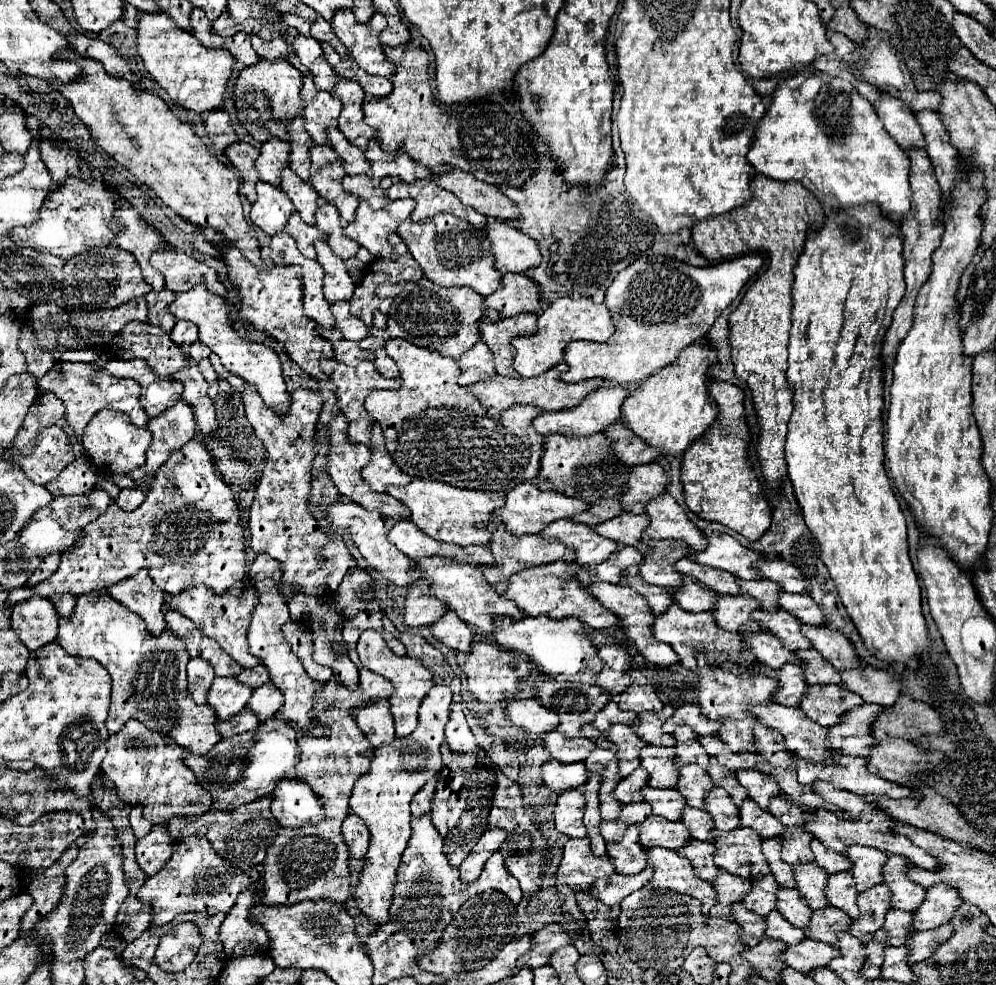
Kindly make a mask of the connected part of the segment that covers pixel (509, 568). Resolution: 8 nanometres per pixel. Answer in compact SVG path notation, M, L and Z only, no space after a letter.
M505 529L501 533L495 531L489 549L493 551L493 557L497 561L495 567L481 567L487 581L493 585L495 591L499 591L501 595L507 591L509 585L509 577L515 575L517 571L523 571L527 567L537 567L537 565L547 565L547 563L555 563L555 561L575 561L575 553L571 547L565 547L565 543L561 543L559 539L543 539L541 535L523 535L523 537L515 537L511 533L507 533Z

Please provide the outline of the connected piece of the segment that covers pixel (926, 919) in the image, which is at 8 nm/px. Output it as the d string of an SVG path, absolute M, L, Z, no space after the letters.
M937 883L937 885L929 887L927 899L915 911L913 927L917 931L923 931L923 929L933 929L933 927L949 923L949 919L957 911L957 907L961 907L961 903L963 903L961 895L959 897L957 895L959 895L959 891L947 883Z

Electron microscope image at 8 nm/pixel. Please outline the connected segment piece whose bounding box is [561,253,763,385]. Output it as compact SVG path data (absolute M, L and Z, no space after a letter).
M751 253L751 255L743 255L743 257L737 257L737 259L731 259L731 261L723 261L719 265L711 265L711 267L693 267L693 265L687 265L679 259L671 259L671 257L663 257L663 255L653 255L653 259L649 257L641 257L637 259L637 263L631 263L629 267L625 267L623 271L617 273L617 277L613 279L613 283L609 285L607 289L607 295L605 295L605 305L611 309L611 315L613 315L613 325L615 325L615 333L611 335L609 341L605 343L593 343L593 341L571 341L567 347L565 347L565 361L569 365L569 371L565 371L561 375L563 381L567 383L577 383L577 381L583 381L585 377L603 377L603 379L609 379L609 381L615 381L615 383L631 383L631 381L643 381L647 377L651 377L653 373L657 373L661 367L667 367L671 361L675 361L675 357L681 353L683 347L703 339L709 331L709 327L713 325L713 321L721 315L723 309L727 309L733 299L737 299L739 291L743 289L743 285L763 267L763 255L757 255L757 253Z

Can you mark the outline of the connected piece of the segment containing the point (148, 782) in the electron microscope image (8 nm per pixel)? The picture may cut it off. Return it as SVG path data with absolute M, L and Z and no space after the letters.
M129 721L121 731L109 735L101 769L115 783L117 797L125 805L141 805L147 821L167 825L171 817L199 817L211 807L211 793L197 783L193 771L183 761L185 749L173 743L173 739L147 729L141 721Z

